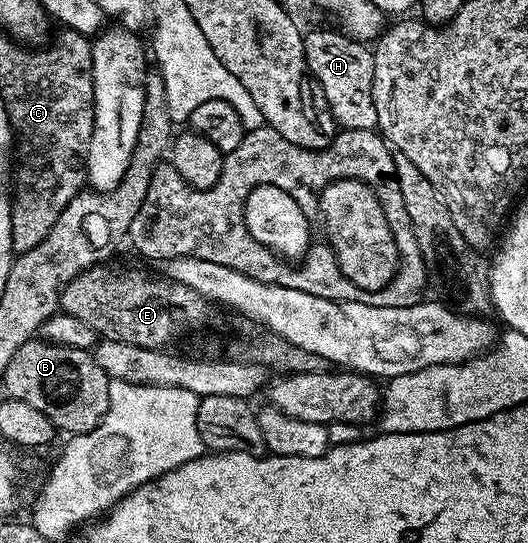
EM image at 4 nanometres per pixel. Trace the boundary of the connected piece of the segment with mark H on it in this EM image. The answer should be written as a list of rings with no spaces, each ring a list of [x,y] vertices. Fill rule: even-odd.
[[[340,29],[332,30],[304,32],[305,60],[309,66],[309,74],[323,89],[323,97],[338,128],[372,131],[377,125],[373,96],[373,52],[362,40],[352,39]]]

